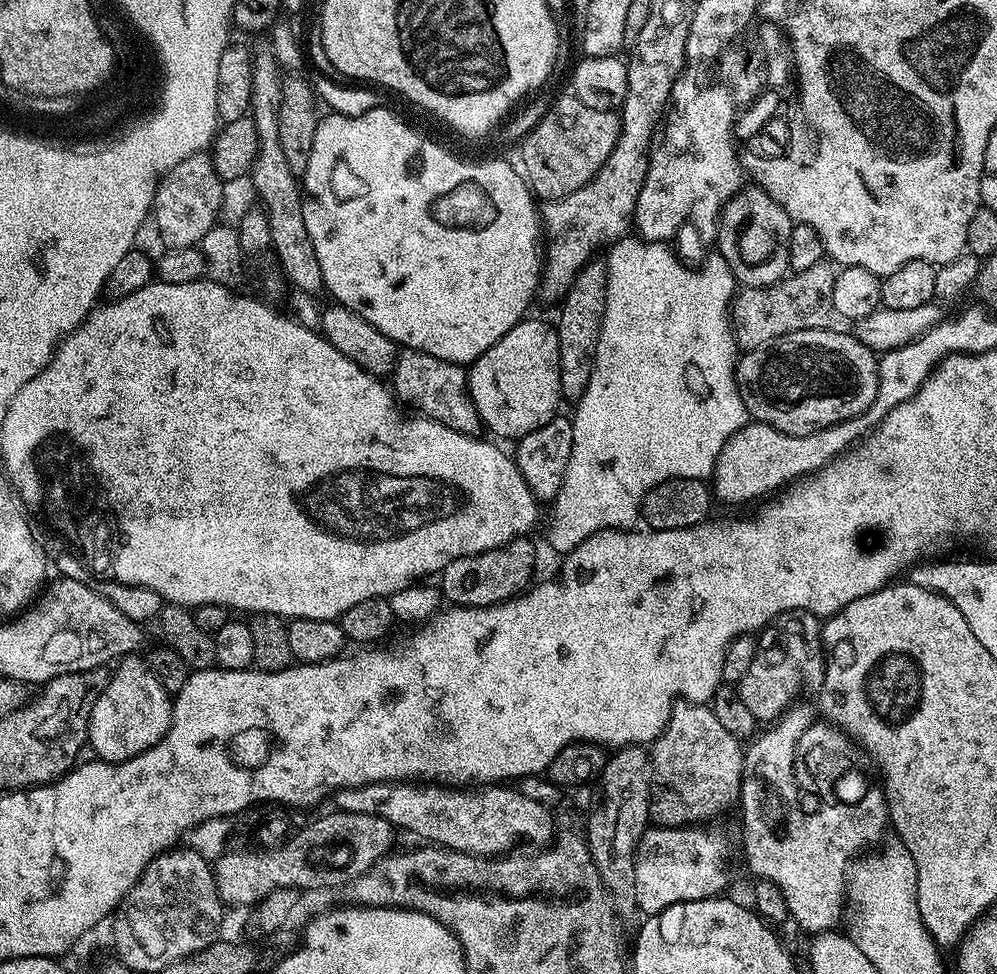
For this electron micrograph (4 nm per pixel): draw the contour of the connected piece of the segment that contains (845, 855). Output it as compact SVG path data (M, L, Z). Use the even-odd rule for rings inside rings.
M771 727L765 730L764 733L763 732L764 731L761 731L759 735L747 745L744 754L744 781L740 787L740 799L738 801L739 807L744 807L744 856L748 859L748 868L753 872L753 877L774 882L778 886L778 890L782 890L782 898L786 898L788 915L793 925L796 923L802 931L808 932L807 934L831 932L839 925L836 923L839 922L840 915L842 915L843 912L845 915L846 912L846 889L850 875L850 865L857 859L855 856L858 855L863 848L872 848L876 843L879 845L881 841L885 839L885 837L883 838L884 831L889 831L890 817L888 815L888 804L882 804L878 798L872 800L872 794L876 796L876 792L868 792L868 796L864 798L864 802L860 802L860 804L854 806L854 808L840 806L838 802L836 802L836 804L800 804L800 802L794 802L794 768L790 768L790 762L792 762L790 734L788 734L788 730L774 730Z

